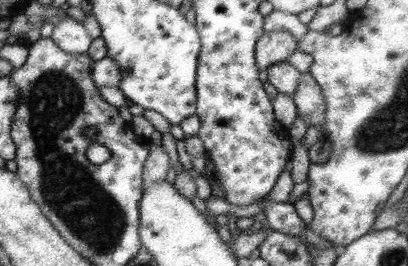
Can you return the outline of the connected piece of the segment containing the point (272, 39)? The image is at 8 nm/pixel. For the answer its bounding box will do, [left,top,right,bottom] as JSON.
[256,31,299,71]

